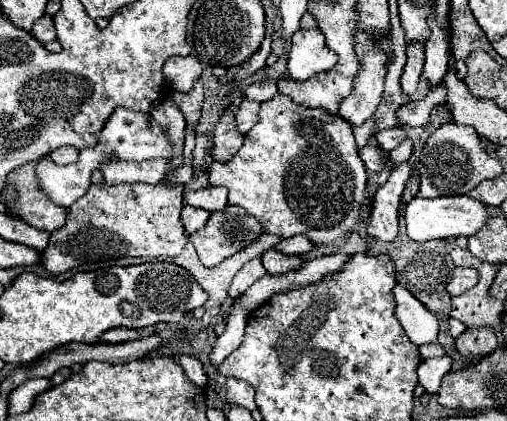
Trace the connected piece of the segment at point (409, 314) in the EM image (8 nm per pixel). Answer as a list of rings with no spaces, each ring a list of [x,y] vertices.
[[[402,286],[394,288],[396,298],[396,318],[402,322],[408,338],[416,344],[430,344],[438,334],[438,320],[428,318],[428,310]]]

